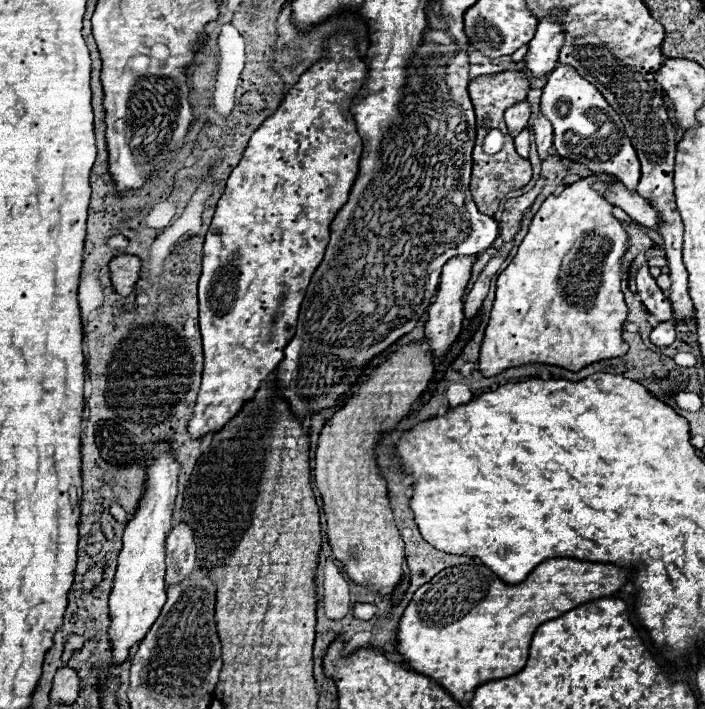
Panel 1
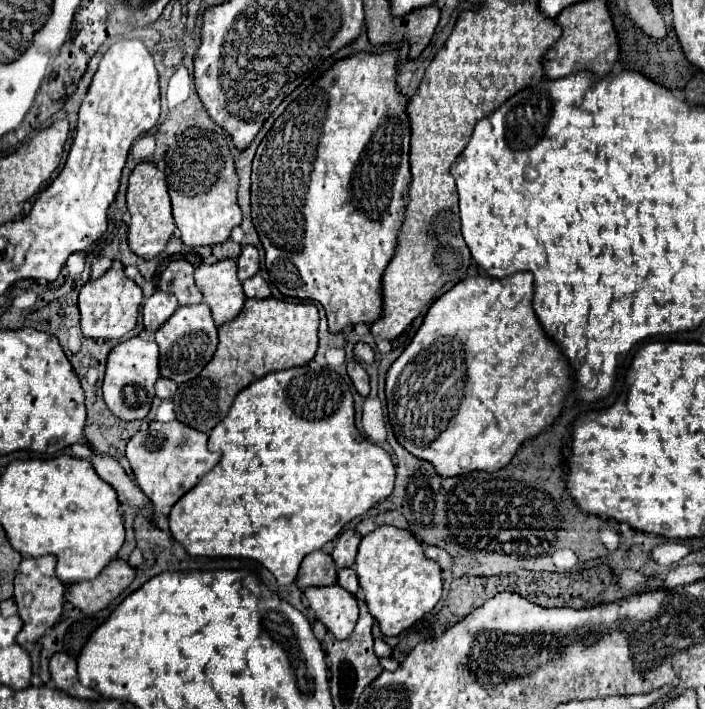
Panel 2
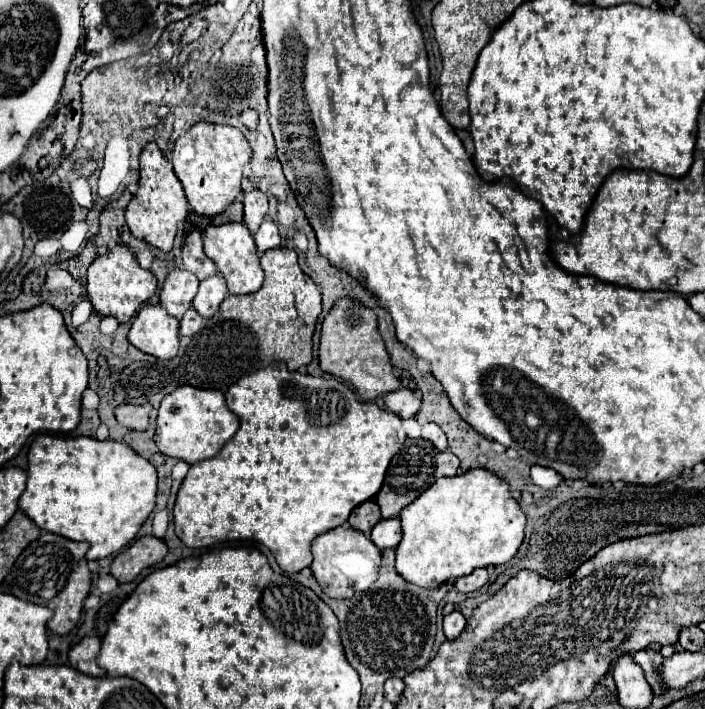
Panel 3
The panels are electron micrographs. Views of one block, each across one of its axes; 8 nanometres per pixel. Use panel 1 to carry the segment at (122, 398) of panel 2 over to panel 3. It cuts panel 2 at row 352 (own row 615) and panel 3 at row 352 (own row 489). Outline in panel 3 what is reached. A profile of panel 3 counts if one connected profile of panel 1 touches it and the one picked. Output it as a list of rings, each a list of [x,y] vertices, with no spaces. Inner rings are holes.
[[[146,304],[134,318],[128,340],[138,350],[160,360],[170,360],[178,352],[178,320],[158,304]]]

